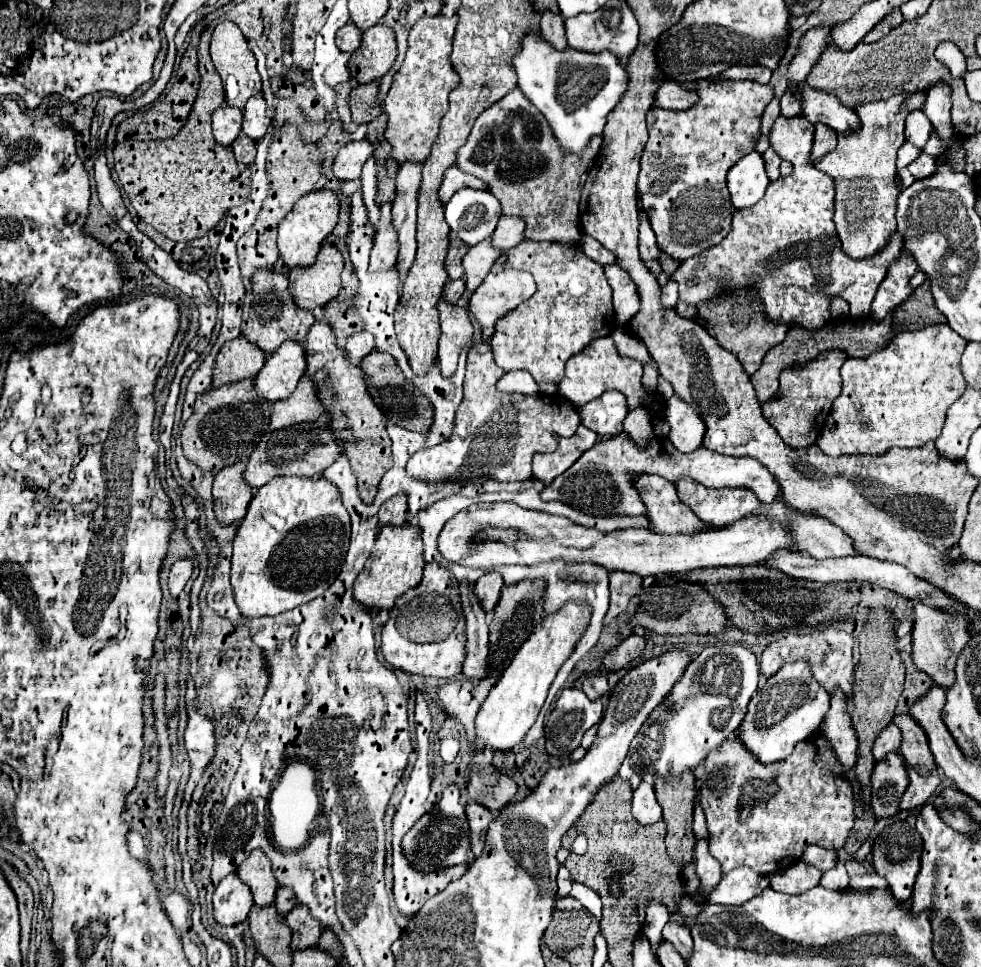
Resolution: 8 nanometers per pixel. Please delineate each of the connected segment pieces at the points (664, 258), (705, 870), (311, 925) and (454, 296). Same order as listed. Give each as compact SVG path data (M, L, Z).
M662 249L658 251L658 261L660 261L660 267L666 271L666 275L672 275L672 273L678 269L678 265L680 265L680 261L668 257Z
M704 839L696 841L696 849L694 849L694 859L696 859L696 873L700 879L700 889L694 895L694 903L704 901L708 897L708 893L720 883L722 871L720 871L720 863L708 853L708 843Z
M296 905L286 917L284 917L286 925L292 929L292 943L290 949L292 951L300 951L300 949L310 949L318 943L322 927L318 921L312 919L310 911L304 905Z
M456 279L456 281L448 281L444 285L444 293L442 293L442 299L444 301L450 301L452 305L462 297L464 293L464 281L462 279Z

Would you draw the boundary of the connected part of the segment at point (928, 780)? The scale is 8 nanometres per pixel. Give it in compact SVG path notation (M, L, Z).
M906 765L908 769L908 777L910 777L910 783L908 783L908 789L906 793L902 795L900 799L900 809L910 809L910 807L920 807L924 803L928 803L936 793L938 793L938 787L940 787L940 777L938 777L938 771L932 771L928 775L920 775L914 767Z

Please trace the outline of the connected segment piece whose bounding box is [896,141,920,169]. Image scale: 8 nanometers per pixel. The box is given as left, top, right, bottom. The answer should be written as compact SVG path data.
M908 141L898 149L898 161L896 161L896 165L898 165L898 169L900 167L906 167L910 161L914 161L916 157L920 155L920 149L916 149L914 145L910 145Z

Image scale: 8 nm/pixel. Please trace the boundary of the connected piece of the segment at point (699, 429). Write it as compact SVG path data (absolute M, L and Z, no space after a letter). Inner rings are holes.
M676 395L670 397L666 403L666 419L670 423L668 439L678 451L688 453L702 445L702 437L706 431L704 421L688 403L678 399Z

